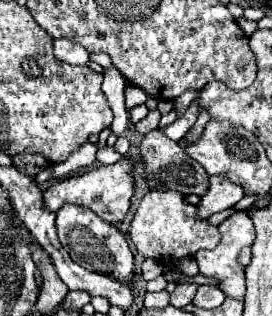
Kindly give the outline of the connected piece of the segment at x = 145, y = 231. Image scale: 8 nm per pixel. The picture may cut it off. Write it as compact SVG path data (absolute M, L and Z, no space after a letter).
M150 190L142 198L134 220L128 226L130 240L140 254L164 264L174 264L182 258L194 256L202 248L214 248L220 242L218 226L212 226L206 218L200 218L196 206L188 204L184 198L186 196L176 190Z

